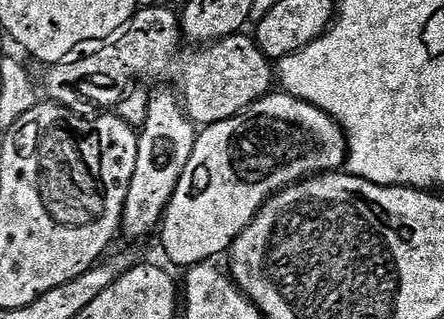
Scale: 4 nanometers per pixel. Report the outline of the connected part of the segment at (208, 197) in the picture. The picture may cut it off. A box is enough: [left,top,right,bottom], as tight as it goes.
[163,90,347,270]

